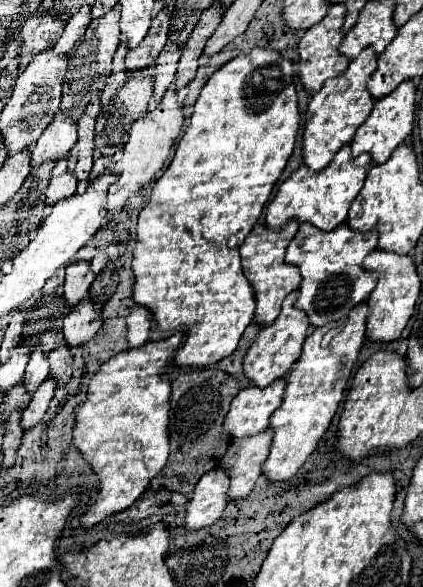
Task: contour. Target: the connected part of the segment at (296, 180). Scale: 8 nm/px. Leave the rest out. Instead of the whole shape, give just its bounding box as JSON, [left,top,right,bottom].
[266,146,370,230]

